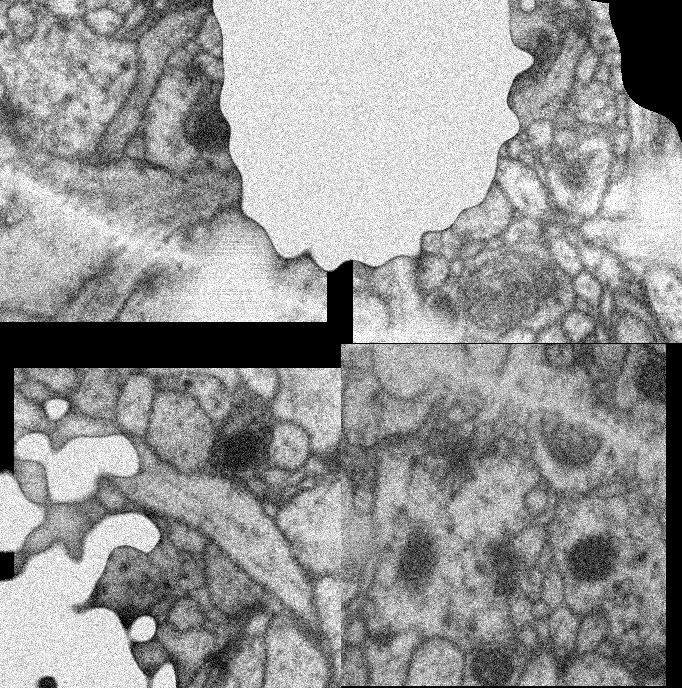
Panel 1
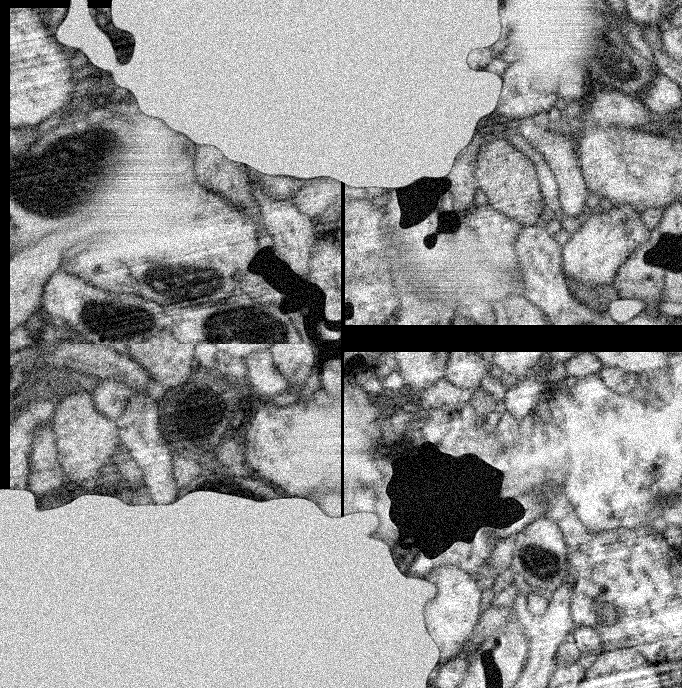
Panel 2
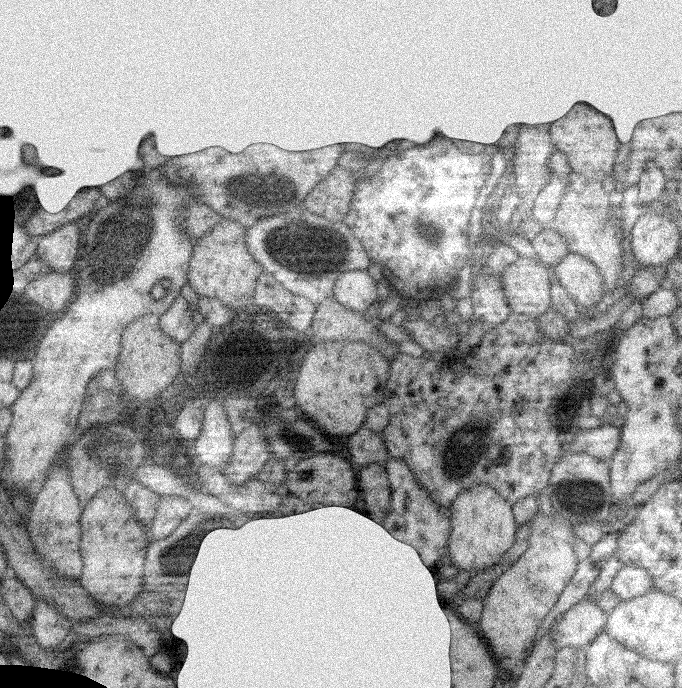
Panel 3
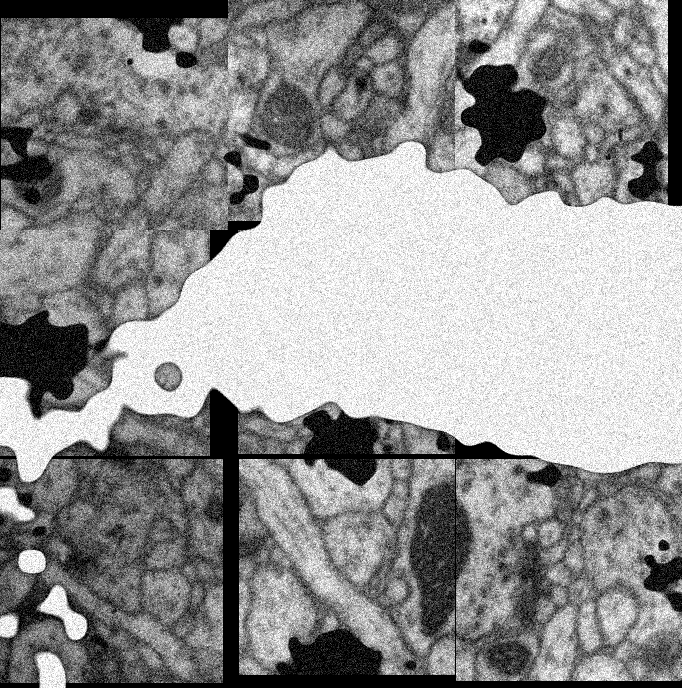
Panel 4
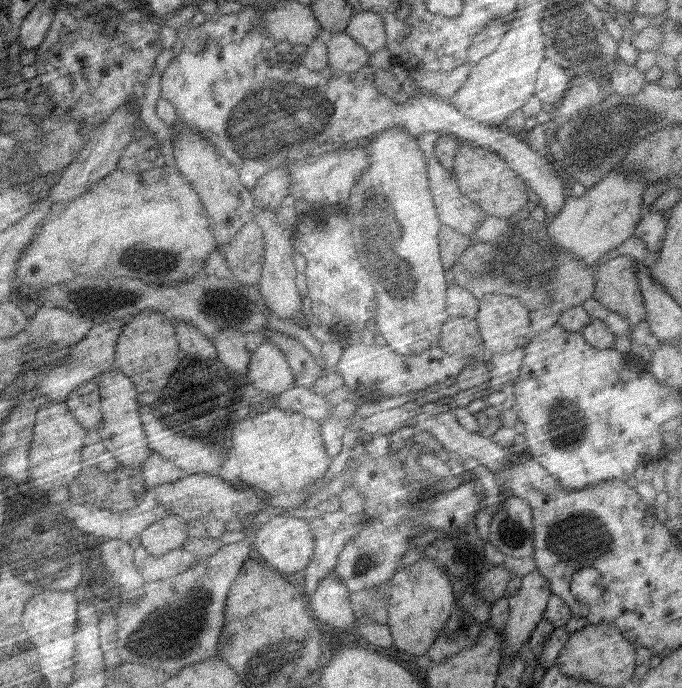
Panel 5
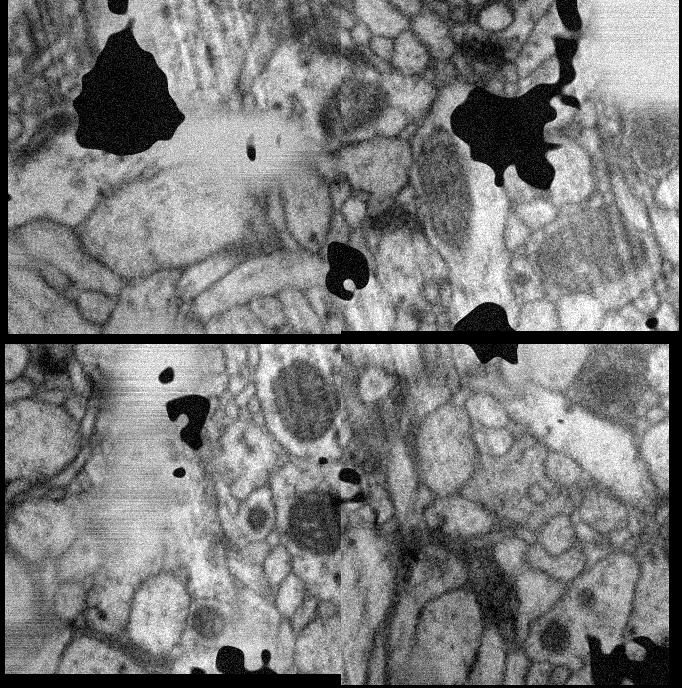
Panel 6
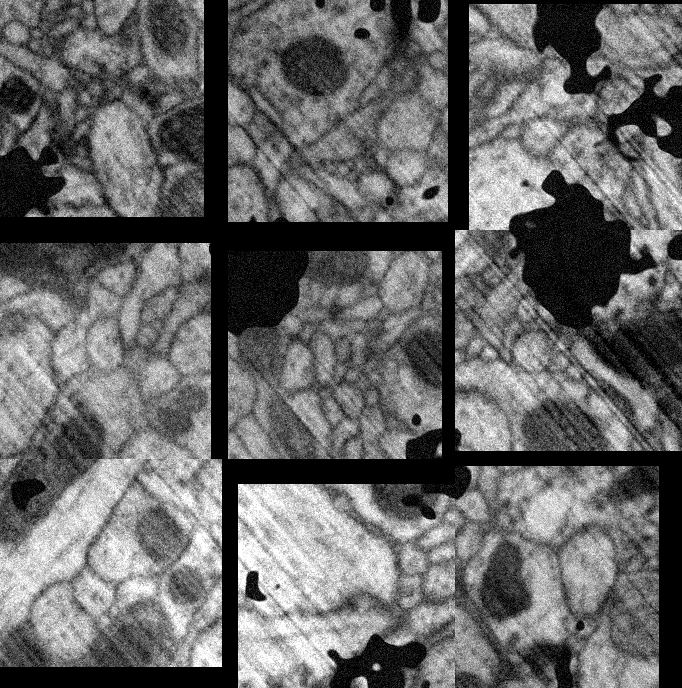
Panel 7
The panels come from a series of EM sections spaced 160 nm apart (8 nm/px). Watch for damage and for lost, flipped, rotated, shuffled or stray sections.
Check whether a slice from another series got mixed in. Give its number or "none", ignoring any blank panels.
none

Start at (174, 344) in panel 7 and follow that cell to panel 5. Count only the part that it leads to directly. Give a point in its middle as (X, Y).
(287, 543)

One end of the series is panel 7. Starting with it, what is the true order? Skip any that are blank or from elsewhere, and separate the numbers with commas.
7, 3, 2, 5, 6, 1, 4

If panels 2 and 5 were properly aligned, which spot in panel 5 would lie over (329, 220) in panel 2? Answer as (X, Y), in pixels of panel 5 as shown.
(301, 191)

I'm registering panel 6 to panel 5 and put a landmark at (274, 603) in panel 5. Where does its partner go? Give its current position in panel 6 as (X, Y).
(11, 588)

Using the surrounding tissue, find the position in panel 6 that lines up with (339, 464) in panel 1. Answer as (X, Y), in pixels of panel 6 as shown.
(53, 386)

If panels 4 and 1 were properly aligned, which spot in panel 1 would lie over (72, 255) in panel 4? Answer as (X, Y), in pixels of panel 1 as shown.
(53, 277)

